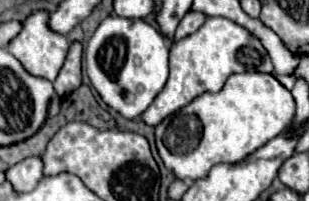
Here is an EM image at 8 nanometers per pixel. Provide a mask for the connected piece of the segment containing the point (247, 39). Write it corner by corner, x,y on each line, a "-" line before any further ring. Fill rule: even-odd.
221,16
207,18
197,32
173,42
169,54
169,80
141,118
147,124
157,126
163,118
187,106
203,92
219,92
225,80
235,72
273,72
273,62
265,46
261,46
261,40
237,22

